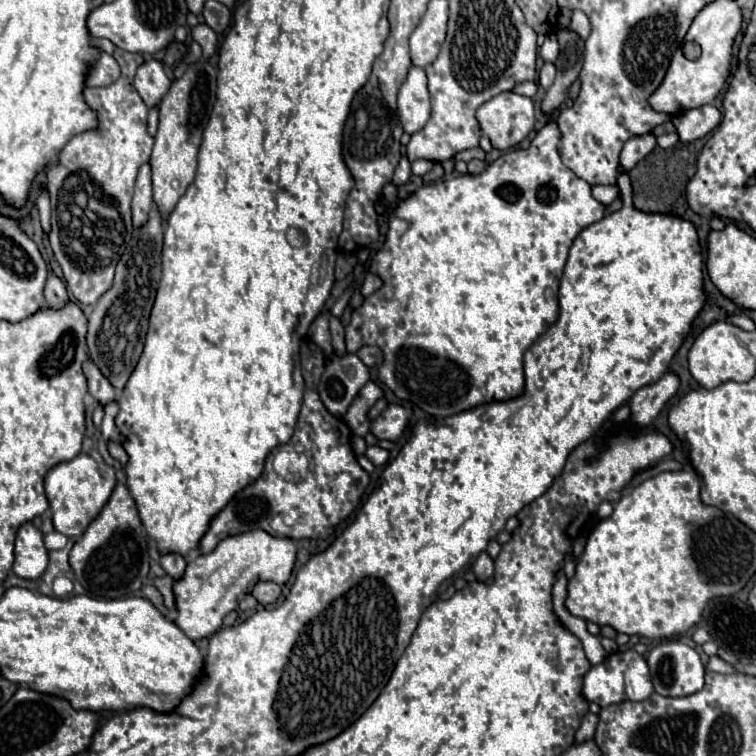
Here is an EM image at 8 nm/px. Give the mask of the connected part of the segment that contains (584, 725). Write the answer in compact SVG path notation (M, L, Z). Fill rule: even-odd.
M587 712L585 718L583 718L583 722L581 722L581 728L579 728L577 734L575 734L575 742L585 742L585 740L593 738L595 728L597 728L597 722L599 722L599 716Z

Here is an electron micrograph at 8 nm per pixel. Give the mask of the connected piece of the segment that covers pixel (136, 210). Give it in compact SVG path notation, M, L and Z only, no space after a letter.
M143 164L135 182L135 194L131 200L133 212L133 228L141 228L147 222L149 210L153 208L153 192L151 192L151 166Z

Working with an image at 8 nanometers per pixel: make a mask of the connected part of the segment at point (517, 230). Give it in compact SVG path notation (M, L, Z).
M549 120L533 138L531 146L527 150L511 150L499 156L489 168L485 168L481 174L461 174L453 178L445 178L433 184L427 184L419 188L415 194L411 194L407 200L403 200L397 210L389 216L389 232L383 248L373 256L371 262L371 272L381 276L383 288L379 288L375 294L365 298L359 310L353 312L353 320L363 320L365 324L349 324L345 328L345 346L349 348L347 352L357 352L363 344L367 346L379 346L383 350L383 364L377 366L379 378L397 394L401 400L409 400L417 404L421 410L447 418L465 410L471 410L481 404L489 402L499 402L499 400L511 400L517 398L523 392L525 378L523 378L523 354L525 350L549 328L549 322L555 322L559 316L559 302L557 302L557 292L559 292L559 282L563 276L563 268L567 262L569 248L575 240L575 236L587 228L589 224L597 222L603 218L605 208L599 200L591 196L591 186L577 178L563 162L557 150L557 144L561 140L561 130L557 128L555 120Z

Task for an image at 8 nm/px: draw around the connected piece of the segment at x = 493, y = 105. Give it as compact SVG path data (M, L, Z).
M503 92L477 110L477 120L493 148L507 150L521 142L533 128L533 102L515 92Z

